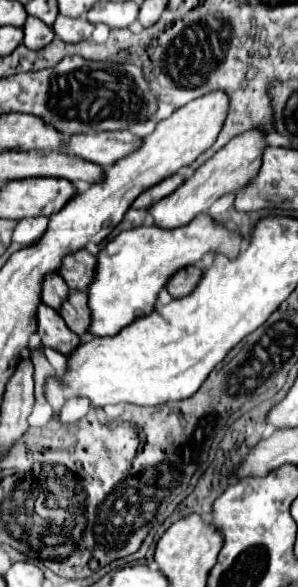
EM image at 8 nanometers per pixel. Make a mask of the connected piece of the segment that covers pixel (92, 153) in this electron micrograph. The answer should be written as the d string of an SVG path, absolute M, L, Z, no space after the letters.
M103 131L91 135L71 135L63 147L65 153L77 155L81 159L93 161L101 167L109 167L123 159L123 155L131 155L135 147L139 147L143 139L133 135L131 131Z

